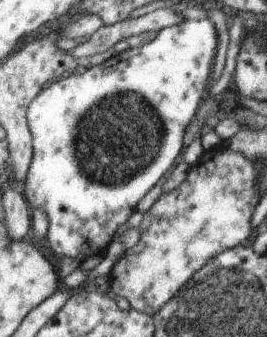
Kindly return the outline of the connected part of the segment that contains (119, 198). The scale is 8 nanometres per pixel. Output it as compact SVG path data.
M208 18L198 20L186 20L178 26L171 26L157 32L156 36L142 46L125 50L120 54L116 53L110 59L101 64L87 68L82 74L74 72L68 77L62 77L56 82L49 83L42 89L27 110L27 122L32 134L33 156L26 174L25 182L21 185L21 191L25 196L30 208L42 208L48 216L47 238L48 246L54 254L63 258L80 259L81 261L96 256L108 249L114 234L118 228L128 222L128 218L134 214L136 205L141 198L144 198L151 188L154 188L164 174L170 172L176 158L182 153L184 144L182 142L186 126L192 122L200 102L208 96L208 80L213 75L214 56L218 44L218 32L215 24Z

